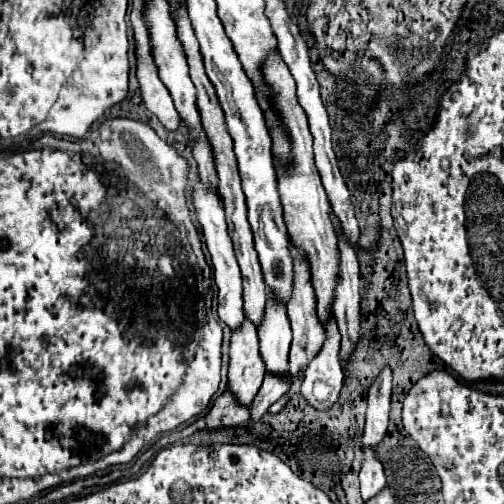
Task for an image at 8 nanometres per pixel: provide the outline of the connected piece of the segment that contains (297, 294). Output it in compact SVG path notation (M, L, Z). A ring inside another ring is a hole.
M290 244L290 252L294 254L294 294L292 300L288 302L288 318L292 322L292 346L290 346L290 374L298 376L300 372L306 370L308 362L320 352L326 334L322 324L318 322L318 316L314 314L314 288L310 286L310 266L306 266L306 258L302 258L302 254L298 254L298 250L294 250L294 246Z

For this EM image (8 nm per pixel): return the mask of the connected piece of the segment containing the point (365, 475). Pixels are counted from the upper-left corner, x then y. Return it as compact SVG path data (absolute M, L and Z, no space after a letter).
M364 450L364 464L360 470L360 490L362 490L362 500L368 502L376 494L380 494L386 486L386 476L382 470L380 460L376 458L374 450Z

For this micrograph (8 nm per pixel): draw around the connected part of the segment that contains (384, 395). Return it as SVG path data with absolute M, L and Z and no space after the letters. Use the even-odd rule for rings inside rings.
M384 368L368 392L366 428L362 436L362 444L366 448L376 448L386 434L388 412L390 412L390 392L392 392L392 370Z

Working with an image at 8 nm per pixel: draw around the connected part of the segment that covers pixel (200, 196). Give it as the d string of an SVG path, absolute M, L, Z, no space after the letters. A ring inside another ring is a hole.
M202 182L194 186L194 206L196 206L196 218L202 224L202 232L206 238L206 248L212 256L212 266L214 266L214 282L218 286L218 318L224 322L232 332L238 332L238 328L244 322L244 310L242 310L242 276L238 262L234 258L232 250L232 240L226 230L226 218L222 210L222 202L218 194L210 196L210 190L202 190Z

